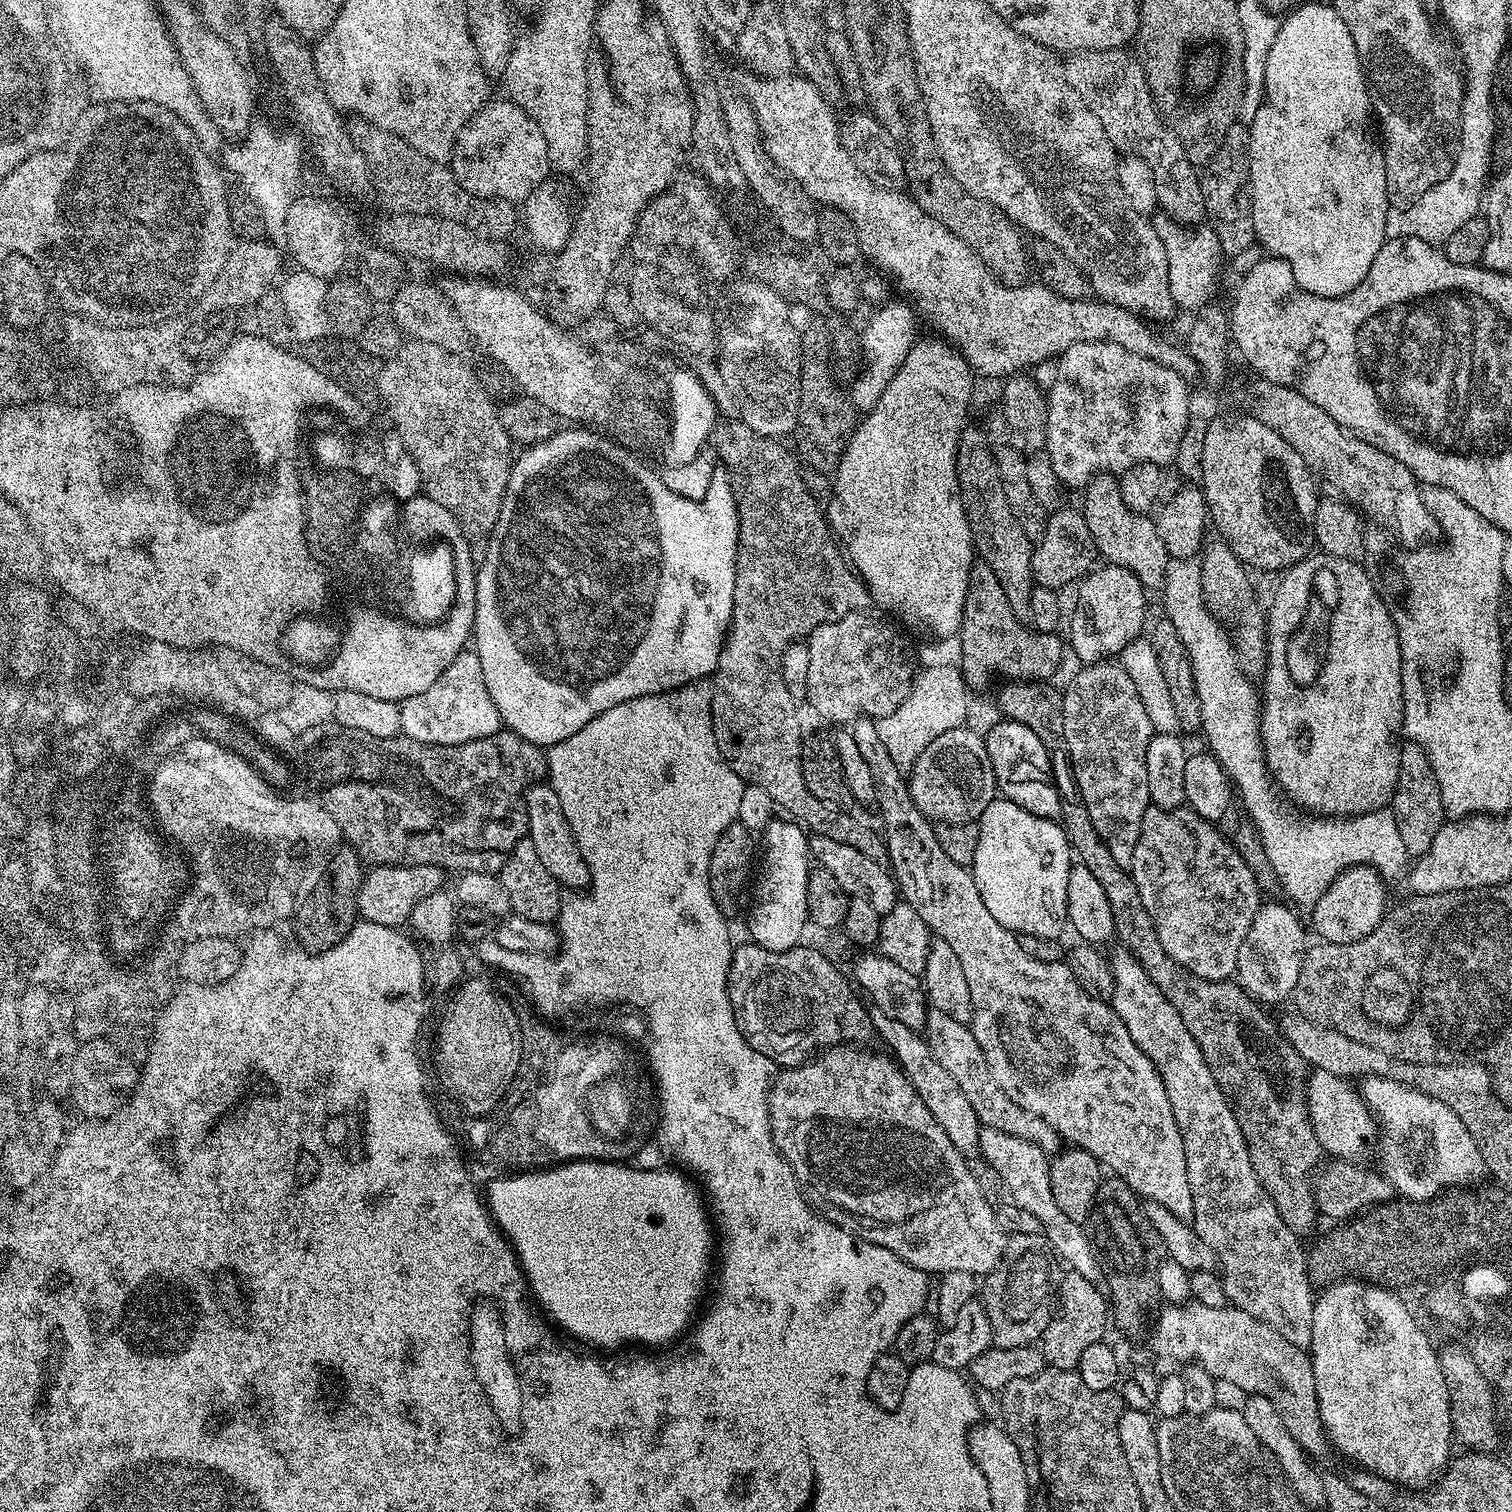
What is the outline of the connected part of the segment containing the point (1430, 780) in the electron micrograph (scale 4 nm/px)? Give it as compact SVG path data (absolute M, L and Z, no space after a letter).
M1408 742L1401 747L1400 769L1390 808L1395 815L1398 834L1402 834L1402 842L1409 857L1425 856L1438 834L1440 825L1445 823L1446 813L1440 797L1440 783L1436 781L1430 758L1420 744Z

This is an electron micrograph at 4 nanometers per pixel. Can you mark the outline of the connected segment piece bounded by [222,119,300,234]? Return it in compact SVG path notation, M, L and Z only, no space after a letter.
M257 119L248 127L248 133L233 144L236 145L222 159L223 167L240 179L239 187L254 200L262 212L266 233L272 234L275 228L276 231L283 229L286 210L290 210L298 192L296 163L300 160L300 152L296 149L295 142L288 136L276 136L275 130L266 121Z

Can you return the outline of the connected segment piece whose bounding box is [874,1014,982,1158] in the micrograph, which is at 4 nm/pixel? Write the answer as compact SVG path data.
M883 1014L877 1017L874 1032L877 1032L888 1043L887 1051L908 1075L908 1081L912 1083L914 1090L922 1098L922 1102L926 1102L926 1110L934 1114L938 1126L946 1130L950 1142L954 1142L961 1156L973 1158L972 1156L978 1155L982 1125L980 1119L974 1114L974 1106L970 1106L966 1094L962 1094L962 1086L958 1086L958 1082L954 1082L954 1078L950 1078L950 1073L940 1065L938 1058L934 1058L934 1054L928 1049L927 1039L917 1029L897 1020L891 1020L889 1016Z

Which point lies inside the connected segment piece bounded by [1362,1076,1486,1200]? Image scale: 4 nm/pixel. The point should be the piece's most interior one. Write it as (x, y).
(1450, 1152)

